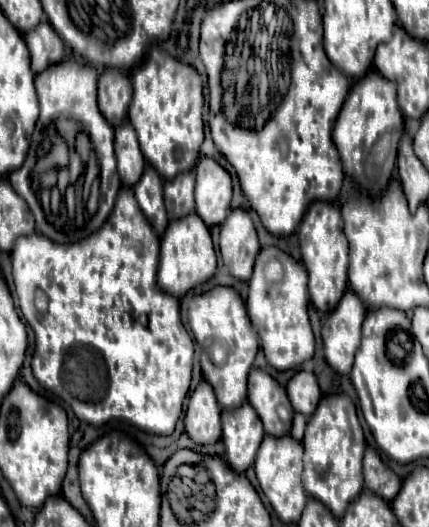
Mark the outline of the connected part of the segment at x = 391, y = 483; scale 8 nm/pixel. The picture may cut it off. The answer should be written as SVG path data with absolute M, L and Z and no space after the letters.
M368 447L364 455L364 483L366 489L370 489L388 503L398 495L398 489L402 487L402 481L388 465L384 465L384 461L378 457L378 453L372 447Z

